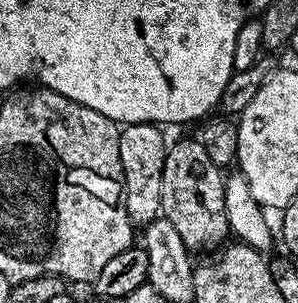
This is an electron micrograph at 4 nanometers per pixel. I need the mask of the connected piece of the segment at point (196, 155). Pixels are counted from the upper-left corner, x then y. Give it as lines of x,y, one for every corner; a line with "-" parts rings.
185,137
168,146
163,159
163,183
159,187
161,196
160,216
166,217
179,231
179,239
190,251
205,249
208,245
221,247
230,236
227,215
224,213
223,169
216,166
207,156
200,139
193,141

